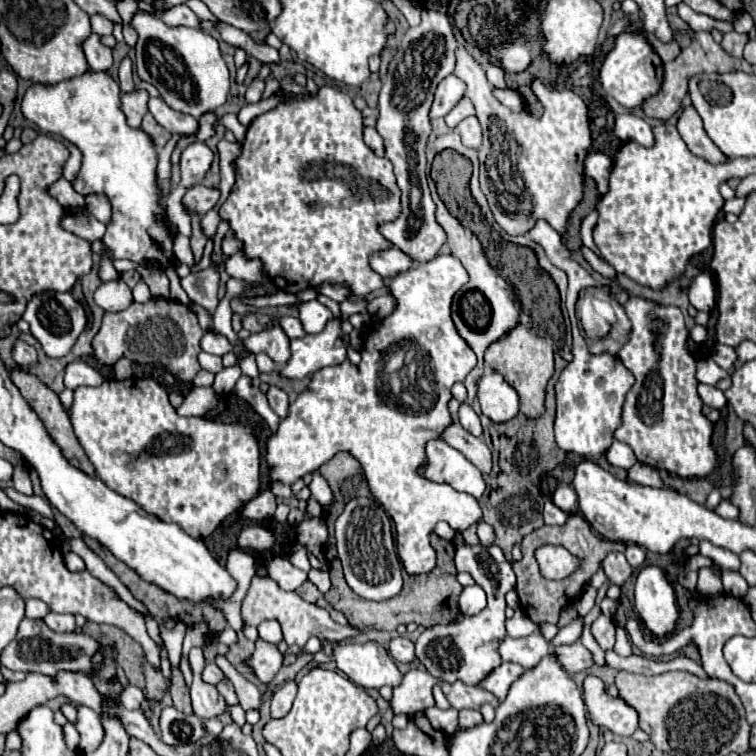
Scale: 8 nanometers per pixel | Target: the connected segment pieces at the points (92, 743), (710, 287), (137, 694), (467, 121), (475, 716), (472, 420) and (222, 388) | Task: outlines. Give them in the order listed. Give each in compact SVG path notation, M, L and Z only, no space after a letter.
M78 706L78 718L76 718L76 730L80 732L80 750L84 754L94 752L98 744L102 742L102 724L98 720L98 714L86 706Z
M704 270L700 272L690 290L688 290L688 296L690 296L690 304L696 308L696 310L702 310L702 312L710 312L716 304L716 288L714 288L714 280L710 270Z
M130 684L130 686L122 692L120 702L122 702L128 710L134 710L134 708L142 702L142 690L140 690L138 686L132 686L132 684Z
M468 116L458 124L460 136L462 136L462 144L468 148L480 148L482 142L482 132L480 132L480 122L476 116Z
M470 708L470 710L460 710L460 716L458 716L458 726L460 728L472 728L476 724L482 722L482 714L478 708Z
M462 402L460 404L460 412L458 412L458 420L460 424L474 436L480 436L482 434L482 426L480 426L480 420L478 420L478 414L472 410L470 404Z
M238 364L232 366L232 368L224 368L222 372L216 374L216 380L214 380L214 386L212 386L212 388L214 388L218 394L228 394L228 392L232 392L232 388L234 388L234 384L236 384L238 378L240 378L240 368L238 368Z

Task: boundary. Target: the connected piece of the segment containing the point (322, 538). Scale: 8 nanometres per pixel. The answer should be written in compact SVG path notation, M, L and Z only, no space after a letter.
M312 518L312 520L304 520L300 526L298 526L298 540L306 546L312 546L312 544L318 544L322 546L326 540L328 540L328 530L326 530L326 524L322 518Z

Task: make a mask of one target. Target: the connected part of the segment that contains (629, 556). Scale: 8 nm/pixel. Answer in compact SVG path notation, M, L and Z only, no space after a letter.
M626 544L626 552L624 552L626 560L630 562L632 568L638 568L644 562L644 550L636 544Z

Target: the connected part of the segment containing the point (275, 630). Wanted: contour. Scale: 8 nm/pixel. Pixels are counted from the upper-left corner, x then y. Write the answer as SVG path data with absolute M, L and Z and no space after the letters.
M274 620L262 622L262 624L258 626L258 634L260 634L260 638L262 638L264 642L276 644L276 642L282 640L282 630L278 628L278 624L274 624Z

